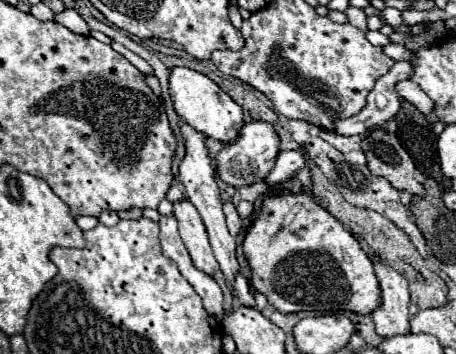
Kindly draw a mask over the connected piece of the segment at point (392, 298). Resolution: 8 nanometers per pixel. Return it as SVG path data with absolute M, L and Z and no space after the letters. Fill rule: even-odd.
M372 258L372 262L374 262L374 270L380 282L380 290L382 290L382 302L372 312L376 332L384 338L396 336L396 334L408 334L410 332L408 282L400 272L392 270L392 266L384 264L380 258Z

